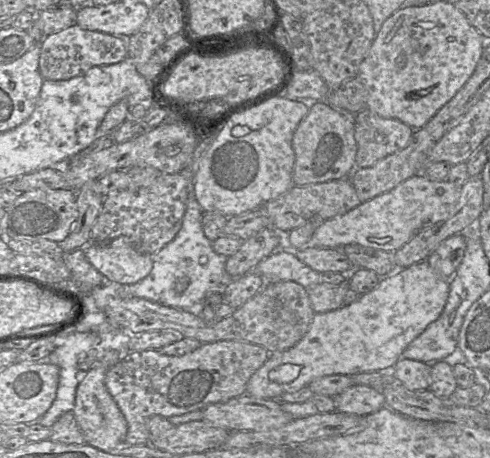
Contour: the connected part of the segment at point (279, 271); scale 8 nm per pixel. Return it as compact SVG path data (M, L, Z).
M274 229L279 244L273 252L261 260L251 271L258 273L266 282L293 281L304 288L321 282L321 273L313 270L296 255L289 238L289 231Z

